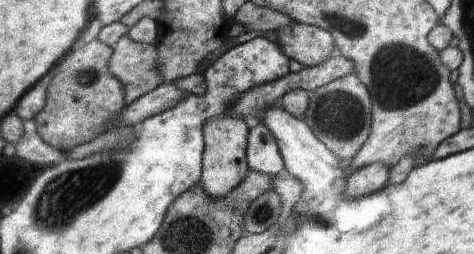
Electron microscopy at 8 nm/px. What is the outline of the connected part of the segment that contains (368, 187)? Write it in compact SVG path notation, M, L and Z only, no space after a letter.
M378 162L354 171L348 178L348 196L363 197L384 189L390 183L388 166Z

